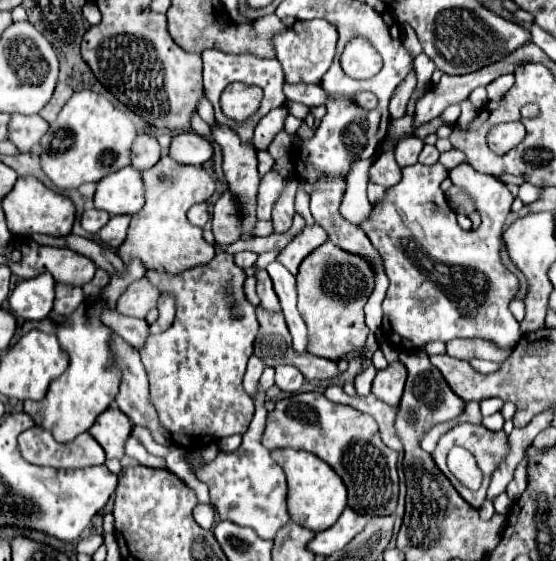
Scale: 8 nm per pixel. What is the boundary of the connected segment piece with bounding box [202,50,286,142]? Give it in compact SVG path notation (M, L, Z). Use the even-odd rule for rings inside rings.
M204 50L202 52L202 60L204 60L204 94L214 104L216 120L220 124L230 126L232 130L236 130L242 136L242 142L253 142L254 129L258 124L258 120L264 118L270 112L270 109L279 107L281 103L286 103L286 97L283 93L285 80L280 62L276 58L260 58L260 56L248 54L248 52L246 54L228 54L228 52L222 52L222 50ZM232 80L242 82L246 86L260 86L263 90L262 104L260 104L258 112L252 114L246 122L236 122L228 118L220 108L220 96L222 96L226 86L232 84Z

